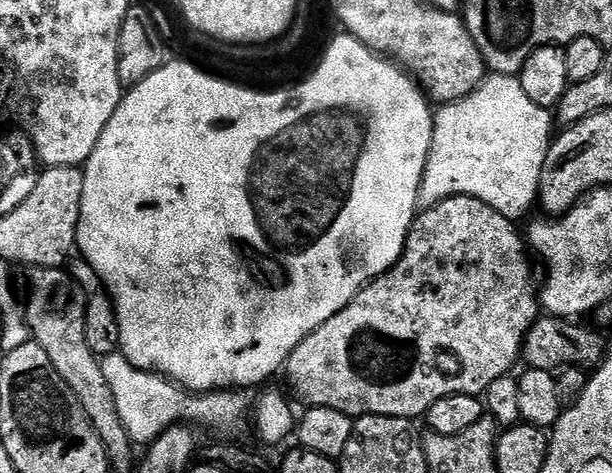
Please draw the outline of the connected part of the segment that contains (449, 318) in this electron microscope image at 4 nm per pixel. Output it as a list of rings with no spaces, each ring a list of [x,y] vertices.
[[[457,195],[445,199],[435,205],[427,207],[415,218],[414,226],[410,228],[410,236],[406,238],[406,247],[398,258],[398,264],[390,268],[379,279],[366,284],[359,291],[358,296],[340,313],[336,313],[324,325],[320,325],[287,359],[284,368],[286,379],[294,390],[293,398],[306,403],[307,408],[327,407],[336,409],[340,413],[351,417],[363,415],[379,415],[389,419],[417,420],[416,417],[425,416],[426,410],[438,399],[453,395],[481,396],[500,377],[513,372],[514,362],[519,362],[522,353],[522,343],[530,331],[531,325],[540,318],[540,300],[536,294],[536,283],[530,280],[531,256],[528,254],[527,244],[518,236],[515,224],[508,217],[504,217],[496,209],[489,207],[484,201]]]

